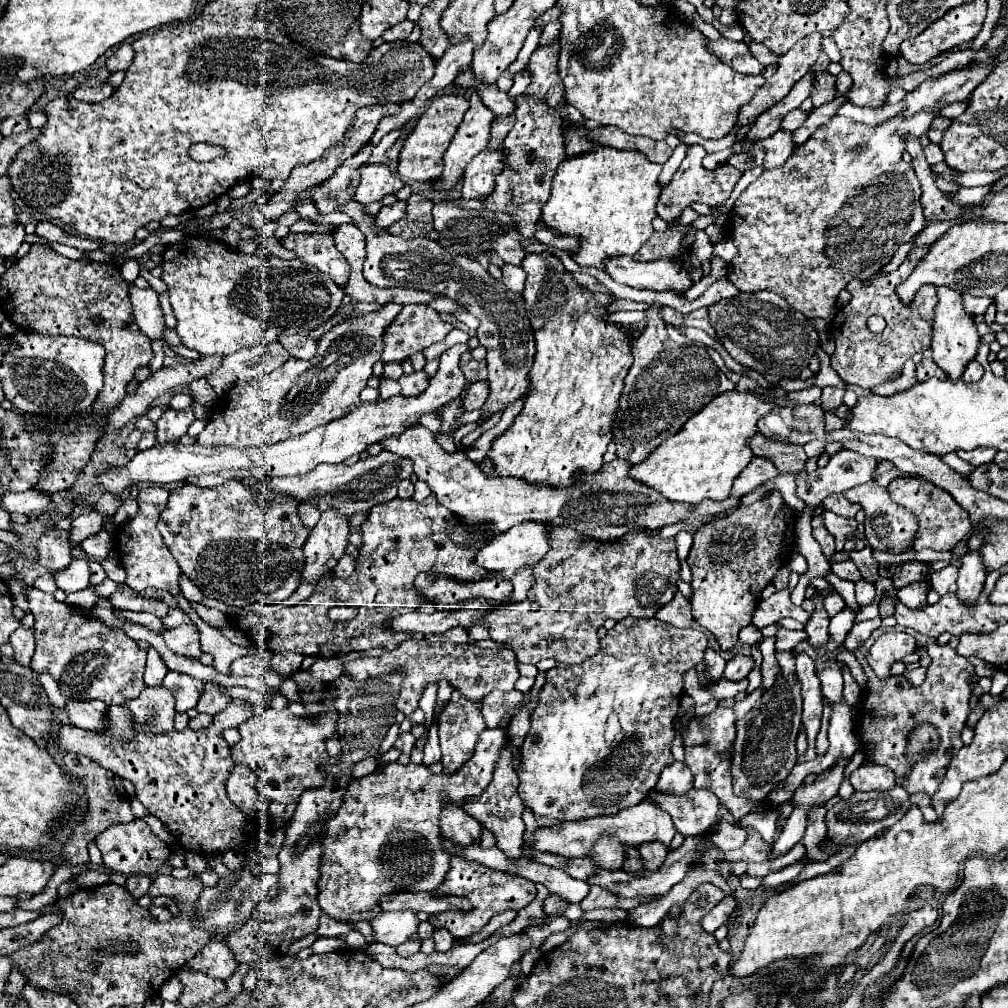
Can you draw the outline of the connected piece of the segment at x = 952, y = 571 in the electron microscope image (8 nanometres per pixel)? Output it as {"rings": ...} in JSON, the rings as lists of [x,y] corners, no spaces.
{"rings":[[[948,565],[948,567],[940,569],[940,571],[930,573],[932,589],[938,591],[940,595],[954,593],[954,591],[956,591],[956,575],[958,575],[958,569],[956,569],[954,565]]]}

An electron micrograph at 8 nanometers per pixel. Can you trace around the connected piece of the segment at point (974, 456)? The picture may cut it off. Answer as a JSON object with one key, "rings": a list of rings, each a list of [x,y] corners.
{"rings":[[[974,449],[974,451],[958,451],[958,457],[968,461],[970,465],[986,465],[990,461],[994,461],[994,455],[996,451],[990,451],[990,449]]]}

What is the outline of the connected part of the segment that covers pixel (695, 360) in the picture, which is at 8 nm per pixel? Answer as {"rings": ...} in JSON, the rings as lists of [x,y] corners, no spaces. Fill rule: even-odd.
{"rings":[[[650,305],[646,311],[646,329],[632,341],[634,363],[624,379],[618,413],[612,423],[616,455],[632,465],[642,463],[664,439],[676,435],[678,429],[716,395],[734,389],[734,383],[726,379],[726,375],[710,359],[706,347],[694,345],[692,357],[682,357],[680,353],[684,351],[668,339],[662,305]],[[676,359],[686,359],[686,363],[676,365]]]}

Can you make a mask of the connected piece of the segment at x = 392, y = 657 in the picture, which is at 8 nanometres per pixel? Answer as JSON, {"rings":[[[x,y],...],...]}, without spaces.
{"rings":[[[414,635],[414,637],[404,639],[396,649],[382,653],[380,657],[366,655],[366,657],[358,657],[348,663],[340,663],[338,657],[330,657],[330,659],[318,657],[316,663],[308,671],[312,671],[314,677],[324,679],[324,681],[336,681],[342,675],[348,675],[348,679],[352,679],[352,681],[366,681],[376,675],[400,671],[400,673],[404,673],[404,679],[402,679],[402,689],[400,689],[396,707],[404,715],[410,715],[410,713],[414,713],[414,709],[418,709],[418,701],[422,697],[424,687],[432,681],[440,681],[440,679],[448,679],[450,685],[454,689],[458,689],[462,693],[462,697],[466,697],[466,699],[482,699],[492,689],[512,691],[520,677],[516,663],[518,663],[516,653],[508,647],[506,649],[482,649],[474,643],[428,645],[424,637]]]}

